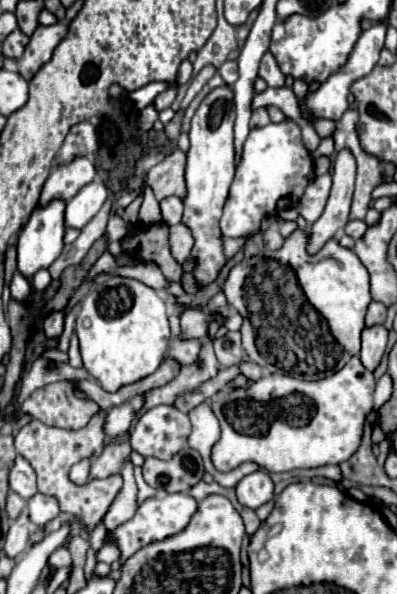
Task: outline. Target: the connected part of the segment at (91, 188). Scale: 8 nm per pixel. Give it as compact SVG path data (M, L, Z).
M94 180L86 184L72 200L66 204L66 226L70 228L82 228L94 214L102 208L102 204L108 198L108 188L104 182Z

